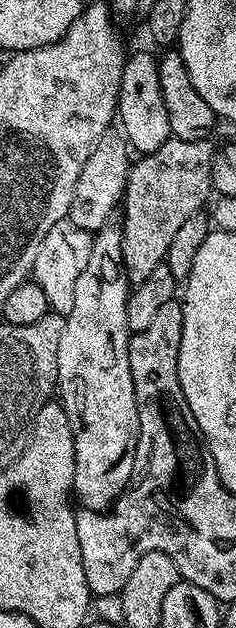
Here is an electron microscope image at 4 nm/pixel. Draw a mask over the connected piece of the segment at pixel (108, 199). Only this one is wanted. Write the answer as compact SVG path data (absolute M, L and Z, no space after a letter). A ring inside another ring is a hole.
M110 128L95 144L91 156L87 156L87 164L83 164L83 172L79 172L79 180L75 184L75 196L71 196L71 208L68 221L79 228L96 232L114 221L113 213L118 213L125 197L125 185L131 165L131 147L122 131Z

